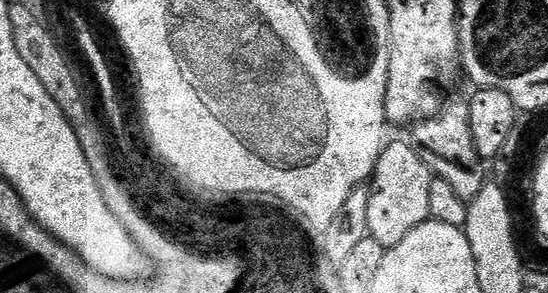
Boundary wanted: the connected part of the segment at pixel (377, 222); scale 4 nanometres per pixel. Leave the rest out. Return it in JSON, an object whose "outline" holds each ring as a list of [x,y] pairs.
{"outline":[[[396,140],[385,143],[382,154],[372,173],[368,194],[368,235],[372,236],[387,250],[398,246],[410,230],[430,219],[430,182],[434,179],[431,169],[419,156],[411,143]]]}

